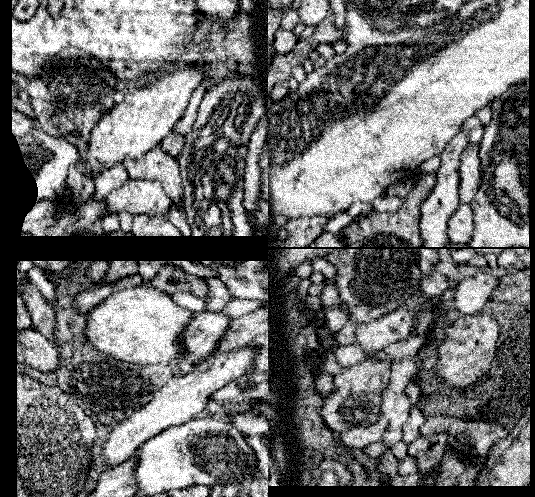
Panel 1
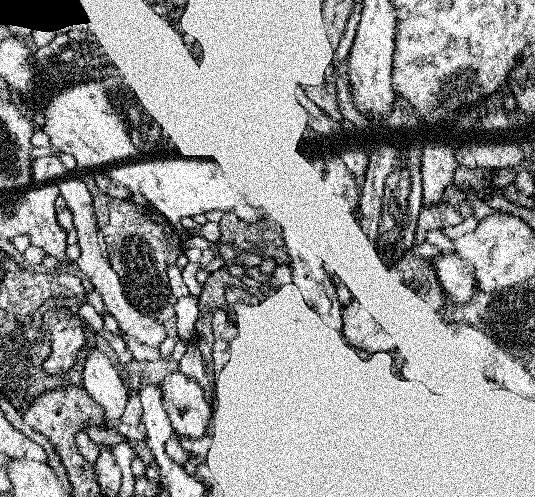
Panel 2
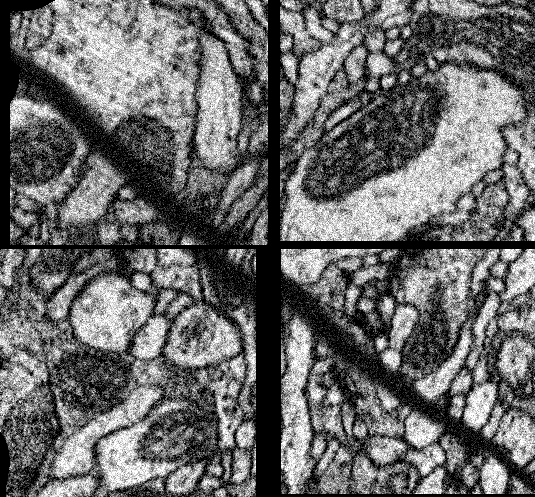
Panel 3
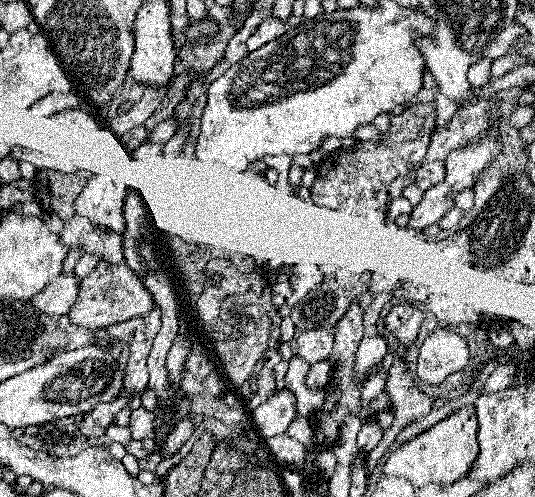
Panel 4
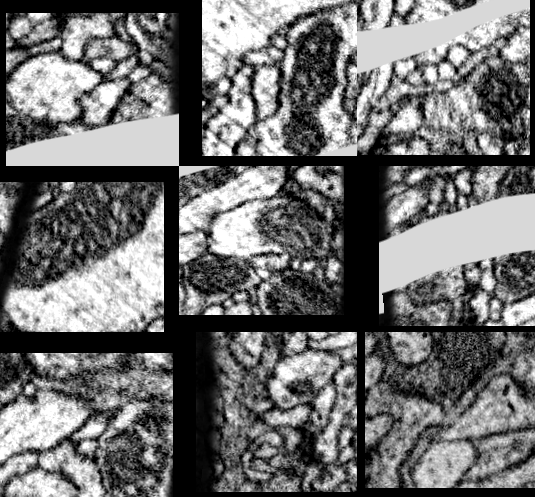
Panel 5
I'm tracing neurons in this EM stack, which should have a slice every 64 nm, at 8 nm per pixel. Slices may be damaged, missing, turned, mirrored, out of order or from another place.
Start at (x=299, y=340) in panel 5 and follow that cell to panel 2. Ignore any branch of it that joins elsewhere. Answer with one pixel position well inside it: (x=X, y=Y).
(x=191, y=365)

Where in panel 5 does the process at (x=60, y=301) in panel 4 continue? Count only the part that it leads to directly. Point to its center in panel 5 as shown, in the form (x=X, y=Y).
(x=99, y=102)

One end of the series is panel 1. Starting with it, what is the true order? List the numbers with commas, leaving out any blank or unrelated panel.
1, 5, 2, 3, 4

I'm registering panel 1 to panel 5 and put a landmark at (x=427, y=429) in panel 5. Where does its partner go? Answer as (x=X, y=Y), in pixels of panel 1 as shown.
(x=490, y=439)

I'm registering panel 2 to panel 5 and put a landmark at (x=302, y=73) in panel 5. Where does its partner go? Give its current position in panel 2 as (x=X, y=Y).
(x=20, y=164)

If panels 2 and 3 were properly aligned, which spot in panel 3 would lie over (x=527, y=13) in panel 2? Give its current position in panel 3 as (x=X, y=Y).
(x=71, y=79)

